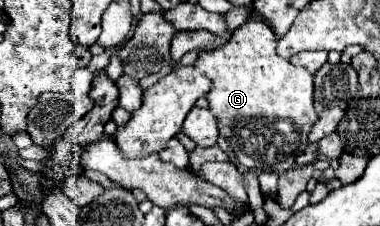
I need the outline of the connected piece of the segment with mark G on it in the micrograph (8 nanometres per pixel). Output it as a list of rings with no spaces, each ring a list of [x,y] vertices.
[[[247,21],[223,47],[201,51],[193,67],[211,81],[205,98],[217,117],[219,133],[227,137],[239,165],[279,175],[291,169],[295,157],[305,149],[307,135],[317,123],[317,113],[311,97],[313,75],[279,57],[275,47],[277,35],[263,21]]]

